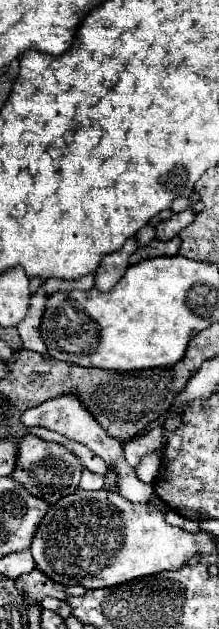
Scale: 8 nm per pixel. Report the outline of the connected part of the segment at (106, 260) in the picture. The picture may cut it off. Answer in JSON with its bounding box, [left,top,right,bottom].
[95,237,137,291]

